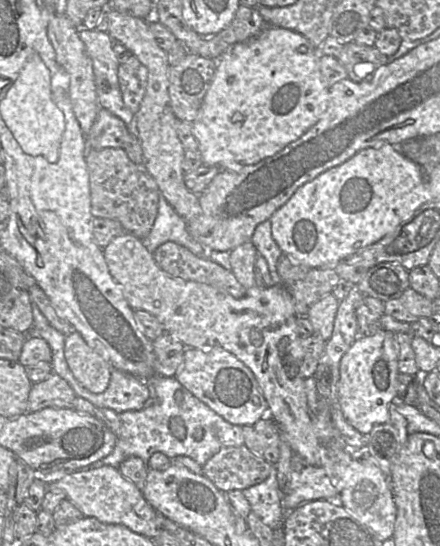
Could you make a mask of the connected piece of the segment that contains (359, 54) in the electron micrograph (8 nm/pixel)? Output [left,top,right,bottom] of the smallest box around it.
[337,42,390,82]

